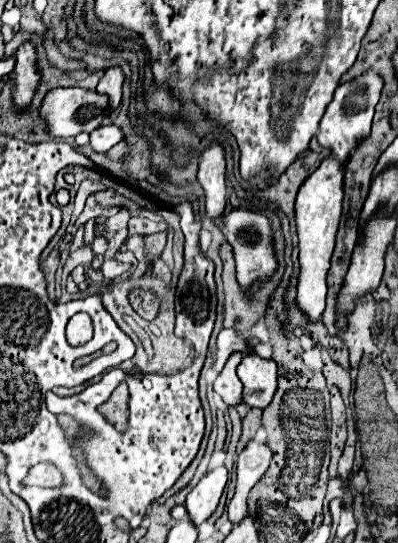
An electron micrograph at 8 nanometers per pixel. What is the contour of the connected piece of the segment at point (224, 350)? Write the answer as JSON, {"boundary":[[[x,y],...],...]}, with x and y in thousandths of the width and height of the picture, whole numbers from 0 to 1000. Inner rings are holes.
{"boundary":[[[560,604],[550,611],[550,622],[545,622],[545,659],[540,659],[540,678],[545,685],[560,681],[570,659],[590,648],[606,648],[606,652],[631,652],[631,641],[621,637],[621,630],[611,622],[595,619],[590,608],[570,608]]]}

